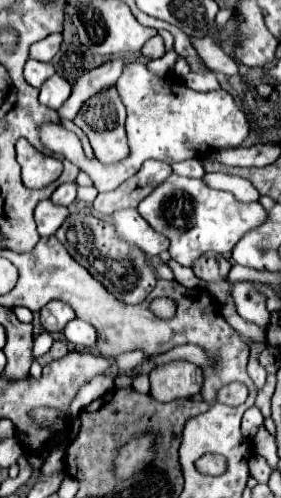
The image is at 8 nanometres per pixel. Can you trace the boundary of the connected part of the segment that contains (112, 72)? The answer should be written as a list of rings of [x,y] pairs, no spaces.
[[[115,57],[87,73],[83,73],[75,85],[73,85],[73,91],[71,91],[71,97],[61,105],[61,109],[57,111],[59,117],[63,119],[73,119],[79,109],[83,107],[83,103],[93,97],[95,93],[99,93],[103,87],[109,87],[109,85],[115,85],[121,71],[123,71],[123,65],[125,65],[125,57]]]

